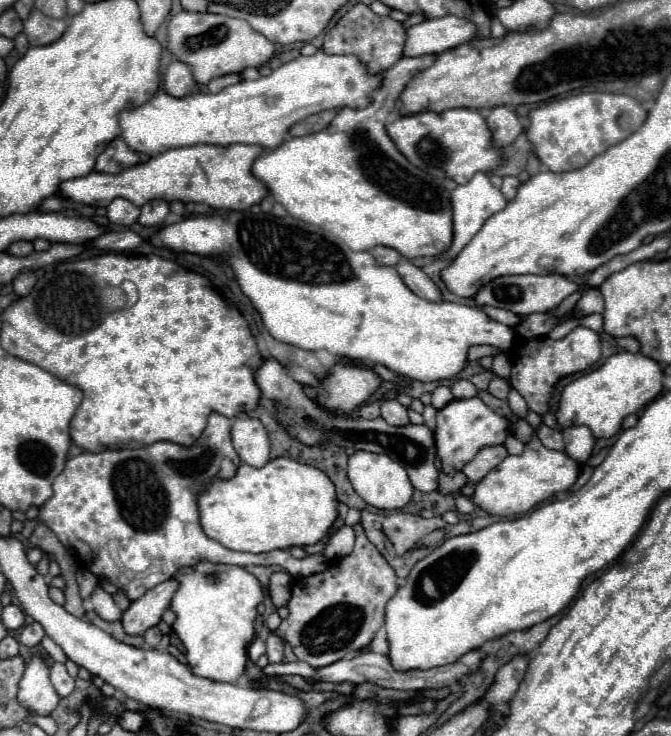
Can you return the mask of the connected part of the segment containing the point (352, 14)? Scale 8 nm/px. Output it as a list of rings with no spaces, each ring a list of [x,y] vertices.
[[[359,3],[351,7],[331,31],[327,31],[323,39],[323,51],[327,55],[355,55],[367,67],[369,75],[379,75],[401,59],[403,43],[405,29],[401,23],[393,21],[391,17],[379,17],[367,5]]]

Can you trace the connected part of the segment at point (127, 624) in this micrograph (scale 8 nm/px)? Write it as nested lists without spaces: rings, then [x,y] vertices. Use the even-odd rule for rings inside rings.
[[[169,579],[161,585],[147,591],[141,599],[133,601],[127,611],[123,611],[121,623],[127,635],[143,635],[149,627],[155,627],[161,621],[163,611],[169,607],[169,601],[177,589],[177,581]]]

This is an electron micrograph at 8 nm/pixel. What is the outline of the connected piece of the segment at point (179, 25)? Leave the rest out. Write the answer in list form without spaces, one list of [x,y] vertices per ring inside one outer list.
[[[181,11],[171,17],[167,25],[167,49],[177,61],[191,67],[193,79],[201,85],[207,85],[211,79],[221,75],[241,73],[247,67],[261,67],[275,53],[273,43],[265,35],[253,31],[247,21],[189,11]]]

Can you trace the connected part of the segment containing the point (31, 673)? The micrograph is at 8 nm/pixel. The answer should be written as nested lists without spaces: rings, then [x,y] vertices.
[[[33,657],[27,663],[19,681],[17,699],[33,715],[49,715],[57,707],[59,695],[49,681],[49,669],[41,657]]]

